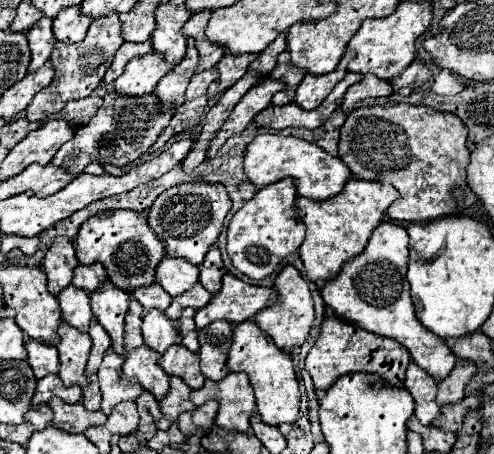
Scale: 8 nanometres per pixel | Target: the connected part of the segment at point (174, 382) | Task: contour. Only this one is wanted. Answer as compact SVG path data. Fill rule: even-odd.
M171 376L169 384L171 384L171 388L169 388L167 396L159 402L159 408L161 408L163 416L161 416L161 420L157 422L157 428L161 428L161 430L167 430L173 422L177 422L177 416L179 416L181 412L191 412L191 410L197 408L197 406L189 400L191 388L189 388L183 380L179 380L177 376Z

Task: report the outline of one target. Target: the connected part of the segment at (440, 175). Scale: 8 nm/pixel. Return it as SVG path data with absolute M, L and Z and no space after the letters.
M389 104L353 110L341 126L339 158L349 166L351 174L359 180L373 180L379 184L393 184L401 198L387 210L391 220L397 222L427 222L441 216L461 214L477 202L477 196L465 182L465 168L469 164L467 126L455 114L443 114L427 106Z

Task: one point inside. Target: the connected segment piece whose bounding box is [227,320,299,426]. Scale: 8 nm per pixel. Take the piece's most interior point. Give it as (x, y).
(270, 370)

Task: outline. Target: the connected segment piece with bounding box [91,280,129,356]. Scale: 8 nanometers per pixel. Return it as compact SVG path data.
M109 280L101 286L99 292L91 294L91 308L93 316L111 336L111 346L119 356L125 356L123 348L123 320L129 308L129 294L115 288Z

